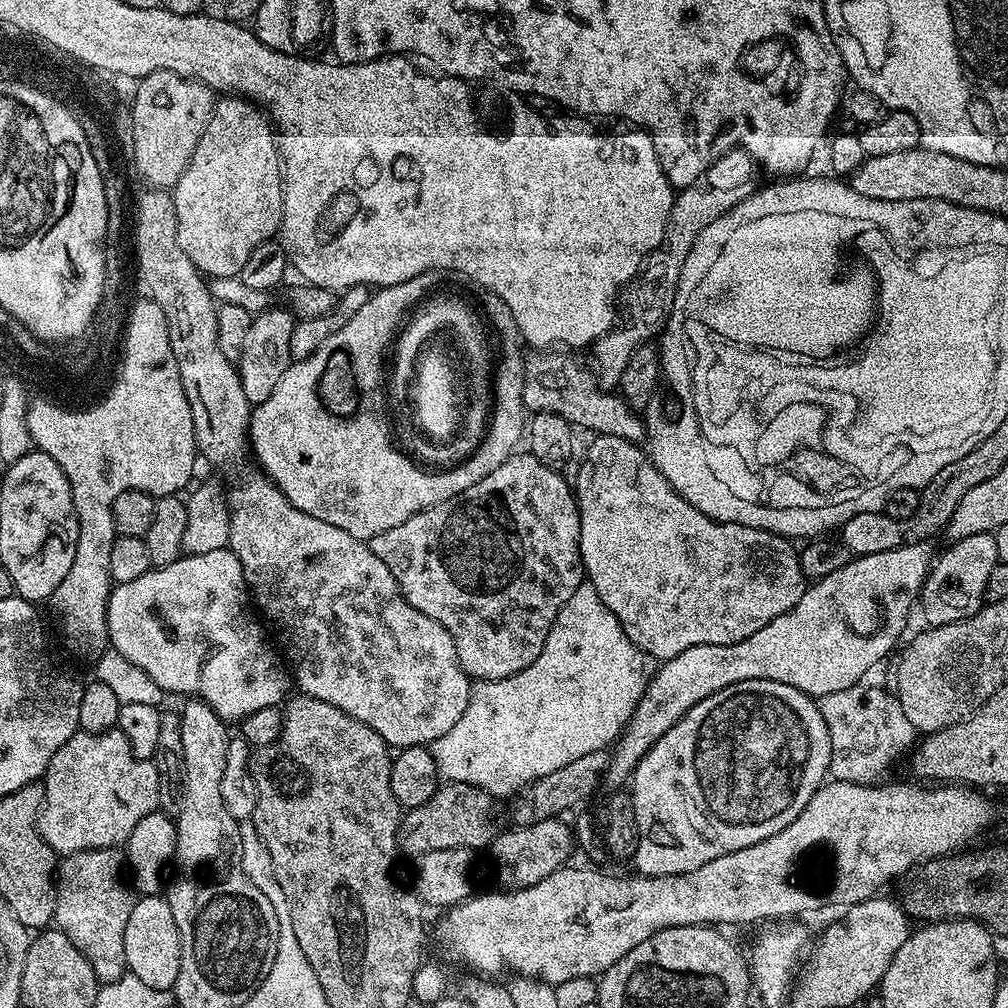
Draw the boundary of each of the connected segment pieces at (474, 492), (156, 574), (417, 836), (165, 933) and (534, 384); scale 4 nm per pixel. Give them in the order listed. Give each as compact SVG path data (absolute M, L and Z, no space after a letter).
M514 454L509 460L502 462L502 466L498 466L498 470L486 474L486 478L482 478L482 482L474 482L474 486L470 486L470 490L462 490L462 494L454 494L454 498L446 498L446 502L438 502L434 506L406 518L406 522L402 522L402 526L382 530L382 534L367 541L368 549L374 554L378 554L378 558L382 558L382 562L386 562L390 574L394 574L406 602L410 602L410 606L414 606L414 610L426 614L426 618L434 618L434 622L441 624L450 634L450 638L454 638L458 662L465 674L476 682L510 678L514 674L526 670L526 666L530 666L530 662L534 662L538 658L538 654L542 654L542 646L546 646L546 638L554 626L554 618L558 618L562 606L566 606L566 602L574 594L574 590L578 590L578 586L585 579L580 563L580 511L576 505L573 485L569 481L567 484L560 477L561 473L557 469L547 468L531 454L520 455Z
M231 548L210 550L210 554L194 554L193 556L184 554L170 566L162 566L161 568L153 567L146 574L142 574L142 578L134 578L134 582L126 582L125 584L118 584L113 587L110 598L108 599L108 609L106 610L108 642L115 652L122 654L122 658L130 658L130 662L134 662L134 666L142 666L142 670L146 670L146 674L150 674L150 678L154 678L156 685L166 694L181 692L184 698L204 700L214 710L214 714L218 714L226 722L239 722L245 720L250 714L254 714L254 710L275 708L285 699L285 669L278 659L277 649L273 645L273 649L268 645L268 640L264 637L263 630L260 629L261 621L259 619L256 619L257 621L252 620L251 614L248 613L248 604L250 608L248 583L244 580L242 566L238 562L236 555L232 553Z
M462 782L453 784L441 783L440 789L430 798L430 802L422 802L422 806L409 808L401 815L400 833L396 842L401 853L415 858L421 852L430 850L450 850L451 848L475 848L491 845L492 837L497 835L498 828L492 825L493 797Z
M163 895L140 896L130 910L130 918L126 918L126 962L130 975L139 978L145 986L154 986L154 990L175 989L180 969L180 935L178 922L174 922L174 914Z
M536 350L525 359L526 382L522 386L525 409L532 414L553 412L577 429L589 428L592 434L617 436L640 444L646 436L641 413L634 411L623 396L601 388L597 377L589 369L588 373L572 356L575 355L564 350Z

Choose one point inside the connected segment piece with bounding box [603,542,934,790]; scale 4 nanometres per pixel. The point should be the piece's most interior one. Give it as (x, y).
(846, 622)

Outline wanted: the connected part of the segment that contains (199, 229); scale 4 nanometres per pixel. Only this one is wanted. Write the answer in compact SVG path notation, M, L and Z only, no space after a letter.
M224 94L212 105L212 113L206 122L206 130L202 130L202 138L198 138L198 146L194 146L194 154L182 174L178 178L175 189L172 192L172 201L176 207L176 217L178 218L178 246L194 262L194 266L205 277L208 278L230 278L239 277L242 266L246 266L246 258L254 254L258 246L262 246L266 241L273 239L279 233L282 222L282 178L280 177L280 147L276 145L276 130L272 126L271 120L252 101L244 99L242 96Z

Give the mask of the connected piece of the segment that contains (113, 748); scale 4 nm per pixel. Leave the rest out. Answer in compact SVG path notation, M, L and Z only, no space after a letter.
M119 730L90 734L76 731L50 758L50 766L42 777L45 815L56 812L58 822L48 833L47 841L61 857L82 850L120 848L127 845L130 830L138 826L146 814L157 811L158 770L152 760L139 760Z

